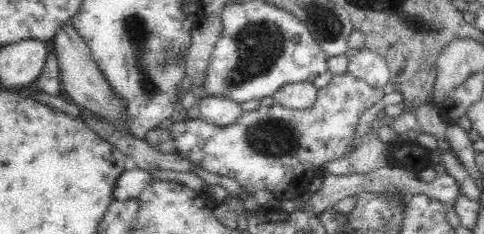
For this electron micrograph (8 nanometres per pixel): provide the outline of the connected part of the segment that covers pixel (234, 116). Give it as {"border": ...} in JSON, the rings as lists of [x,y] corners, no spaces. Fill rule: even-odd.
{"border":[[[213,94],[202,98],[197,105],[200,110],[200,119],[210,121],[218,126],[234,124],[243,112],[240,103]]]}

